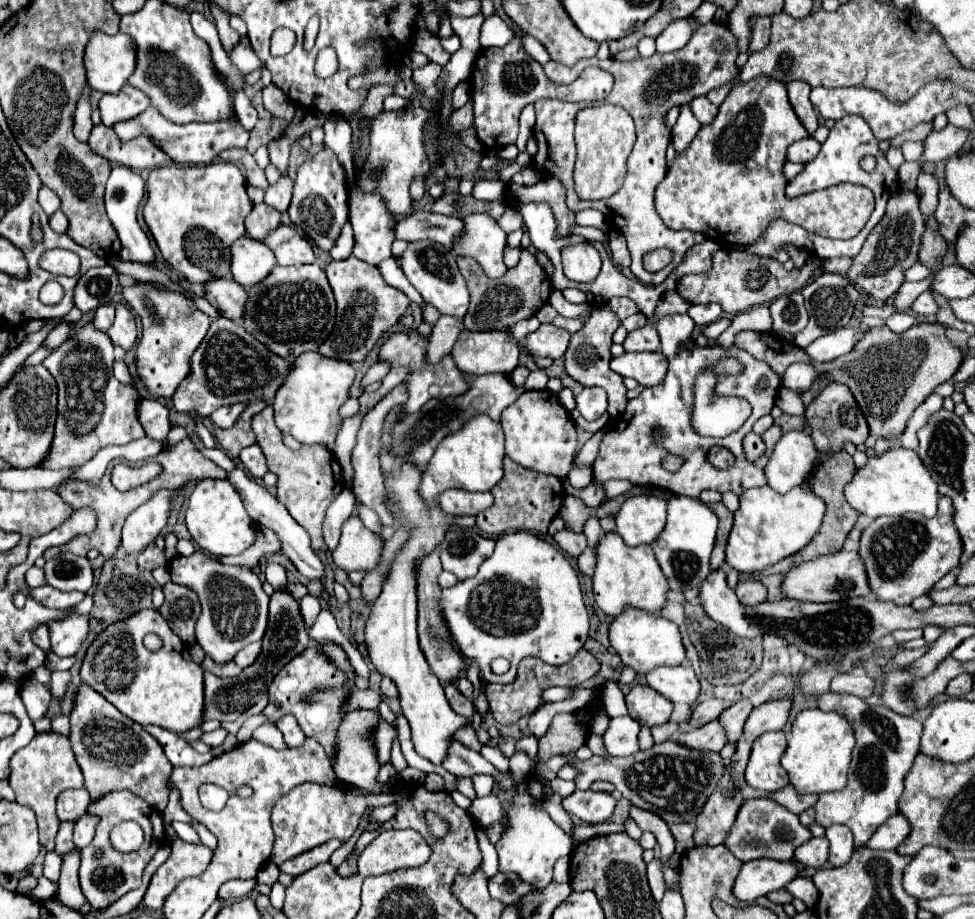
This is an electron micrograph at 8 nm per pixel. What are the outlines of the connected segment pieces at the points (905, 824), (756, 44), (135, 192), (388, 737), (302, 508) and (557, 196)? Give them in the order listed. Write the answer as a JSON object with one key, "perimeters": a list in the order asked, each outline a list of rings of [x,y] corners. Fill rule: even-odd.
{"perimeters":[[[[896,814],[876,830],[876,834],[868,840],[868,846],[874,850],[894,850],[908,834],[910,822],[902,814]]],[[[752,16],[752,18],[754,24],[752,24],[752,40],[748,46],[748,54],[754,54],[764,46],[768,46],[770,38],[770,16]]],[[[114,166],[112,168],[112,184],[106,186],[106,212],[108,212],[108,218],[110,218],[112,226],[116,228],[118,238],[122,242],[120,258],[154,266],[154,262],[156,262],[154,250],[150,246],[148,236],[142,232],[142,228],[138,226],[138,220],[136,220],[136,210],[138,210],[142,196],[144,196],[144,180],[134,170],[130,170],[126,166]]],[[[380,718],[378,726],[374,730],[374,736],[372,736],[374,750],[376,750],[376,756],[378,756],[380,766],[384,766],[384,764],[390,762],[390,750],[392,750],[392,744],[394,744],[396,736],[398,736],[396,728],[390,722],[386,722],[384,718]]],[[[266,406],[260,414],[254,416],[252,428],[256,432],[258,446],[262,448],[264,456],[266,456],[268,470],[278,476],[278,484],[276,484],[278,502],[282,502],[288,508],[290,516],[310,534],[312,548],[326,550],[326,544],[322,538],[322,522],[324,522],[324,514],[326,514],[326,508],[330,506],[332,498],[338,492],[342,492],[342,488],[344,488],[340,464],[336,462],[332,452],[328,452],[328,448],[324,448],[324,446],[302,446],[298,452],[288,450],[282,442],[282,432],[274,424],[272,406]]],[[[544,174],[538,184],[534,186],[518,186],[508,184],[508,196],[518,198],[522,202],[546,202],[550,204],[554,218],[558,220],[558,234],[566,236],[570,226],[574,226],[574,212],[568,210],[566,198],[564,198],[564,186],[560,186],[558,178],[550,178],[550,174]]]]}

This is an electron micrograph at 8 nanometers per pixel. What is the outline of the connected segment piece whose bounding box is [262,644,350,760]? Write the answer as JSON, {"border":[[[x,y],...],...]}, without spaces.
{"border":[[[314,644],[306,646],[304,652],[300,652],[296,658],[292,658],[274,678],[270,690],[270,702],[264,708],[264,716],[268,722],[276,722],[284,714],[296,716],[300,728],[306,736],[316,738],[330,760],[336,756],[336,732],[344,720],[342,706],[350,698],[350,690],[346,688],[346,674],[344,670],[336,668],[336,664]]]}

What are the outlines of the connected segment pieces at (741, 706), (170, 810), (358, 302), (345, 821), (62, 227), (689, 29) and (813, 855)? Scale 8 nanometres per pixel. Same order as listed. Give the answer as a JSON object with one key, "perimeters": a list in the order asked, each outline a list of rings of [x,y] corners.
{"perimeters":[[[[740,700],[740,702],[732,704],[730,708],[726,708],[726,710],[720,714],[718,722],[722,724],[722,728],[724,728],[724,732],[726,732],[726,744],[728,744],[728,742],[736,742],[736,740],[740,738],[742,726],[744,726],[750,710],[752,710],[752,704],[750,704],[748,700]]],[[[175,788],[171,789],[168,805],[161,813],[165,826],[170,825],[173,821],[181,821],[188,824],[196,821],[180,806],[179,798],[180,794],[178,790]]],[[[356,256],[330,262],[326,266],[326,276],[328,276],[330,286],[336,296],[338,314],[336,314],[336,326],[334,326],[332,334],[320,346],[318,352],[328,358],[336,358],[336,360],[360,362],[376,346],[376,342],[382,338],[382,334],[388,332],[398,322],[398,318],[410,306],[410,300],[404,292],[400,292],[398,288],[392,288],[384,282],[378,266],[360,262]]],[[[318,784],[296,786],[284,798],[280,798],[280,802],[276,802],[276,806],[272,808],[272,828],[276,834],[272,862],[280,866],[288,858],[296,858],[332,838],[346,842],[354,834],[366,806],[382,806],[388,802],[392,802],[390,794],[388,796],[360,796],[346,784],[338,784],[332,788],[318,786]]],[[[56,210],[56,212],[50,216],[50,226],[52,226],[52,230],[56,230],[56,232],[66,232],[68,220],[66,220],[66,216],[64,216],[60,210]]],[[[688,18],[672,22],[672,24],[656,38],[656,52],[658,52],[658,54],[666,54],[666,52],[680,50],[682,46],[688,44],[688,40],[690,40],[690,36],[692,36],[694,32],[696,32],[696,28],[690,24]]],[[[812,838],[808,842],[804,842],[796,854],[794,860],[804,864],[804,866],[812,866],[812,868],[822,868],[828,860],[828,840],[826,838]]]]}

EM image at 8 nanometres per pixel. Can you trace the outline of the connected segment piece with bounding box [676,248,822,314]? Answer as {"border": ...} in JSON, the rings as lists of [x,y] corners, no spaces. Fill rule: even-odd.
{"border":[[[732,248],[732,250],[718,250],[714,254],[714,266],[708,272],[702,274],[688,274],[678,282],[678,292],[684,300],[690,304],[710,304],[716,302],[722,306],[728,314],[744,312],[752,306],[760,306],[766,302],[772,302],[784,294],[792,294],[796,290],[802,290],[808,284],[808,278],[812,278],[822,268],[822,260],[814,260],[814,264],[798,268],[798,270],[784,270],[784,266],[774,258],[762,258],[754,256],[746,250]]]}

